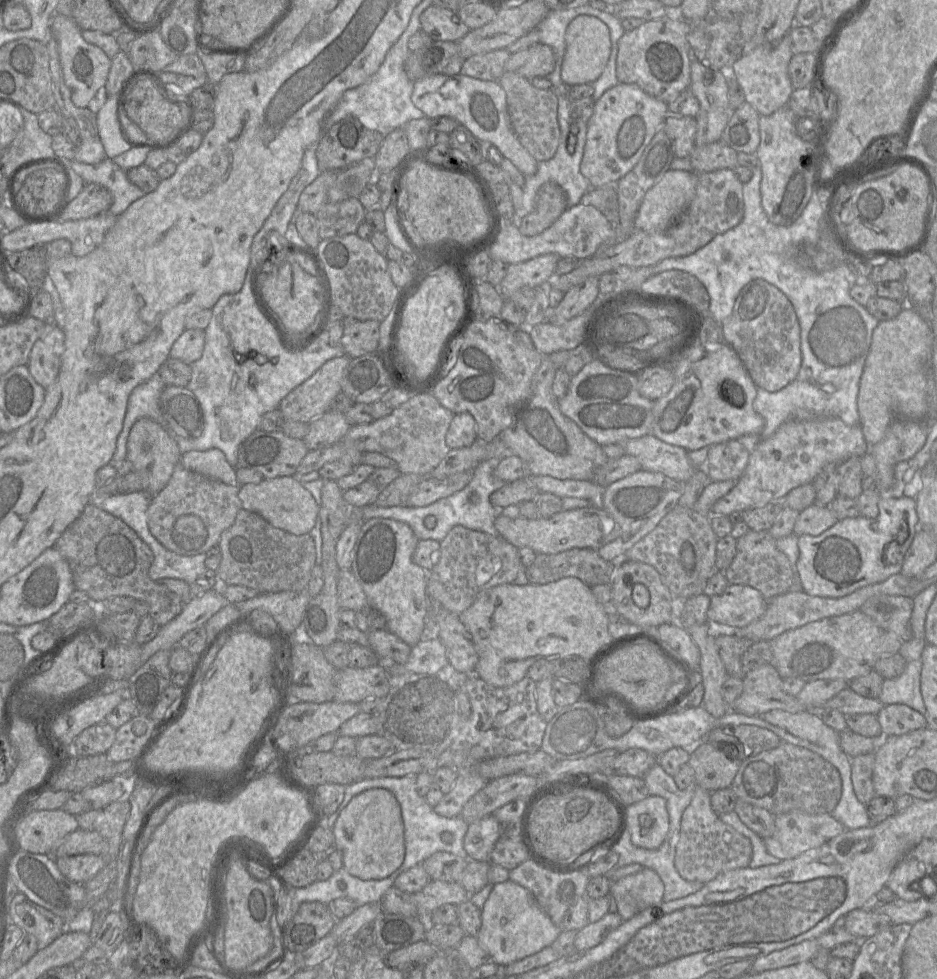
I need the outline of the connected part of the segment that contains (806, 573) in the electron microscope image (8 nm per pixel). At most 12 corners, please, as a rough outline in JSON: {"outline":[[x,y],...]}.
{"outline":[[916,501],[798,536],[804,592],[843,597],[901,572]]}

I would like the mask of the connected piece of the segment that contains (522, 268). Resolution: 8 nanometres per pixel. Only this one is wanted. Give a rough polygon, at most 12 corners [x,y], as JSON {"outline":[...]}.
{"outline":[[549,253],[509,264],[504,299],[523,287],[547,286],[559,257]]}

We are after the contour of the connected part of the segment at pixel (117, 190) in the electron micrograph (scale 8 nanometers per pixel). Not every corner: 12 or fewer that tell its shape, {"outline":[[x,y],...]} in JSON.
{"outline":[[112,159],[66,162],[85,183],[111,193],[108,212],[121,215],[146,195]]}

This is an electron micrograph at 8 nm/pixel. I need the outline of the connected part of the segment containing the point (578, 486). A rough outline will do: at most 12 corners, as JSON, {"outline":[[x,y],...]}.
{"outline":[[529,475],[540,493],[582,498],[603,508],[604,486],[592,480]]}

